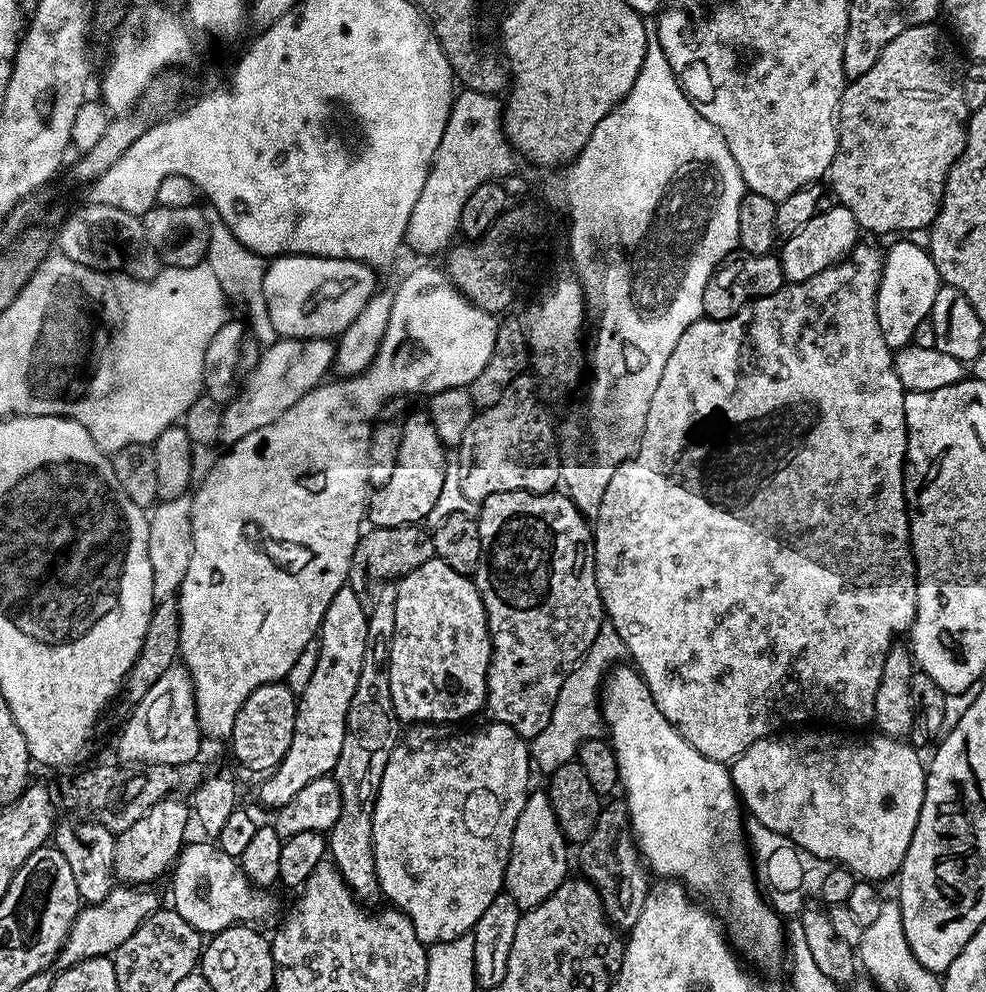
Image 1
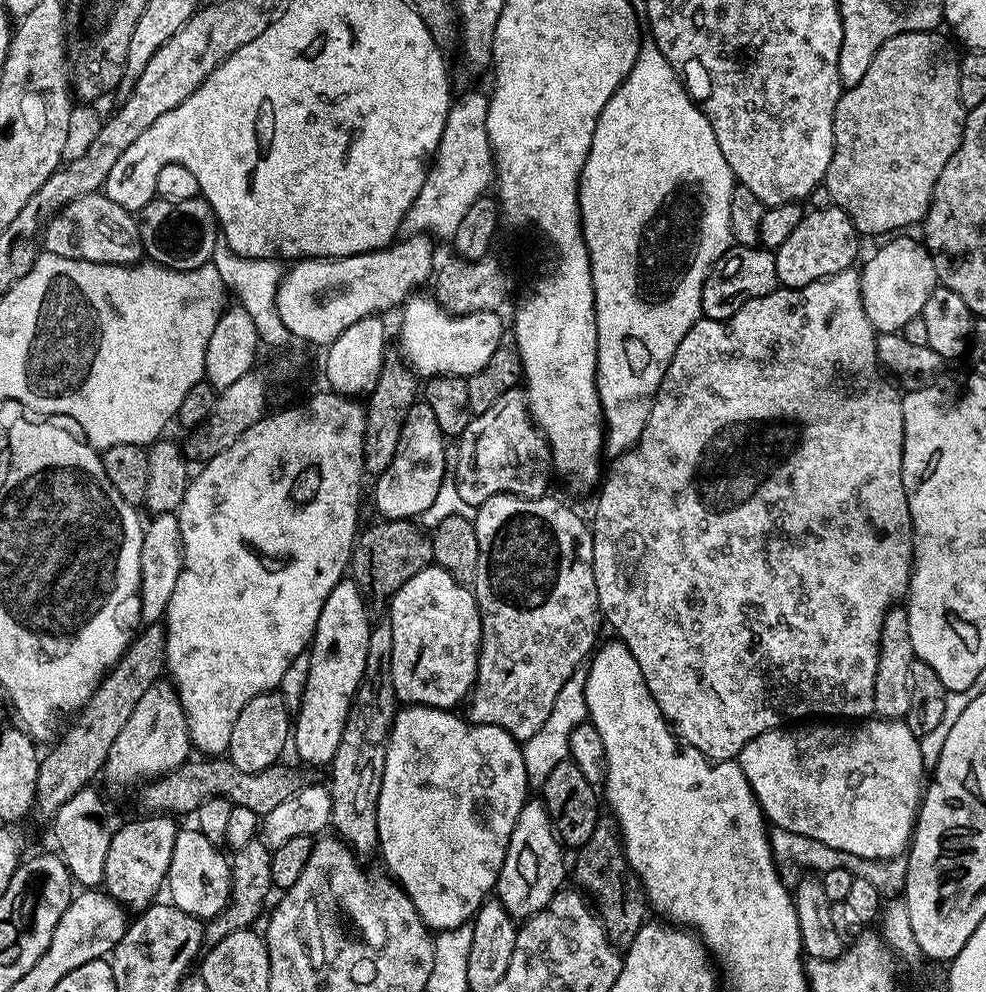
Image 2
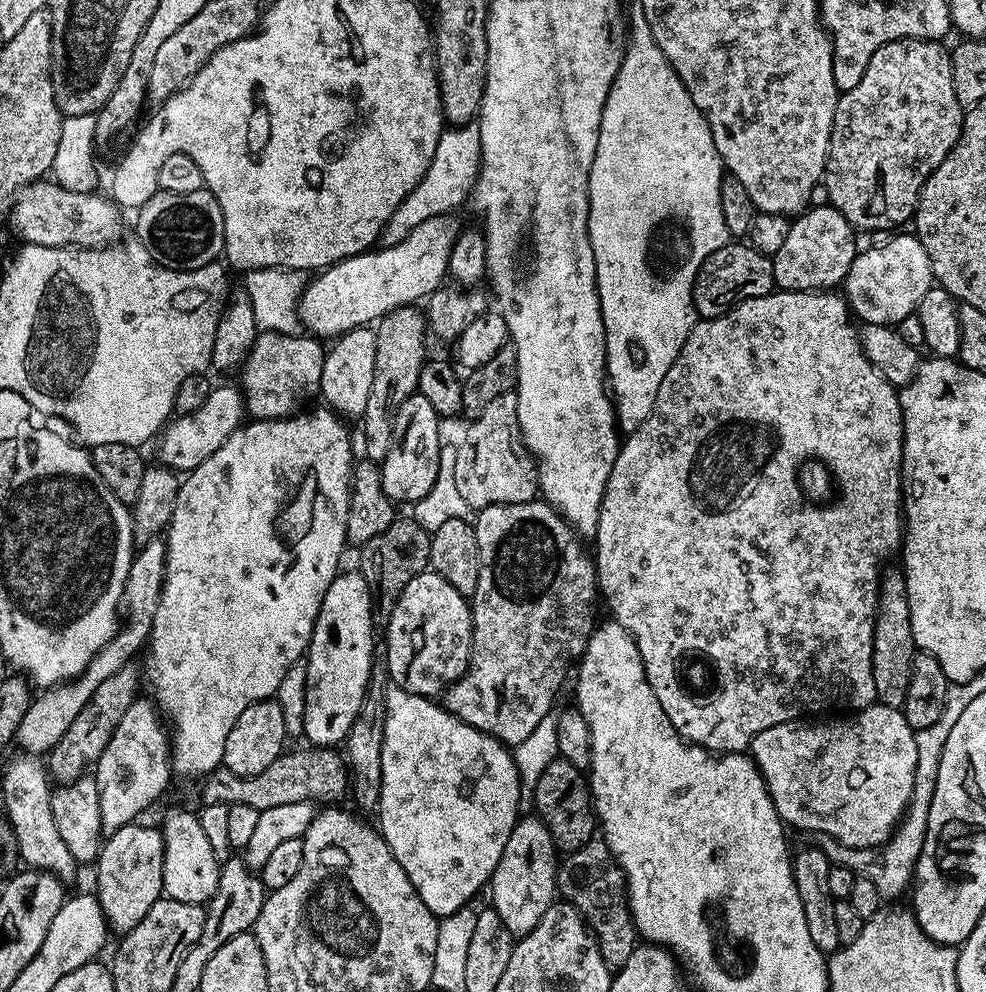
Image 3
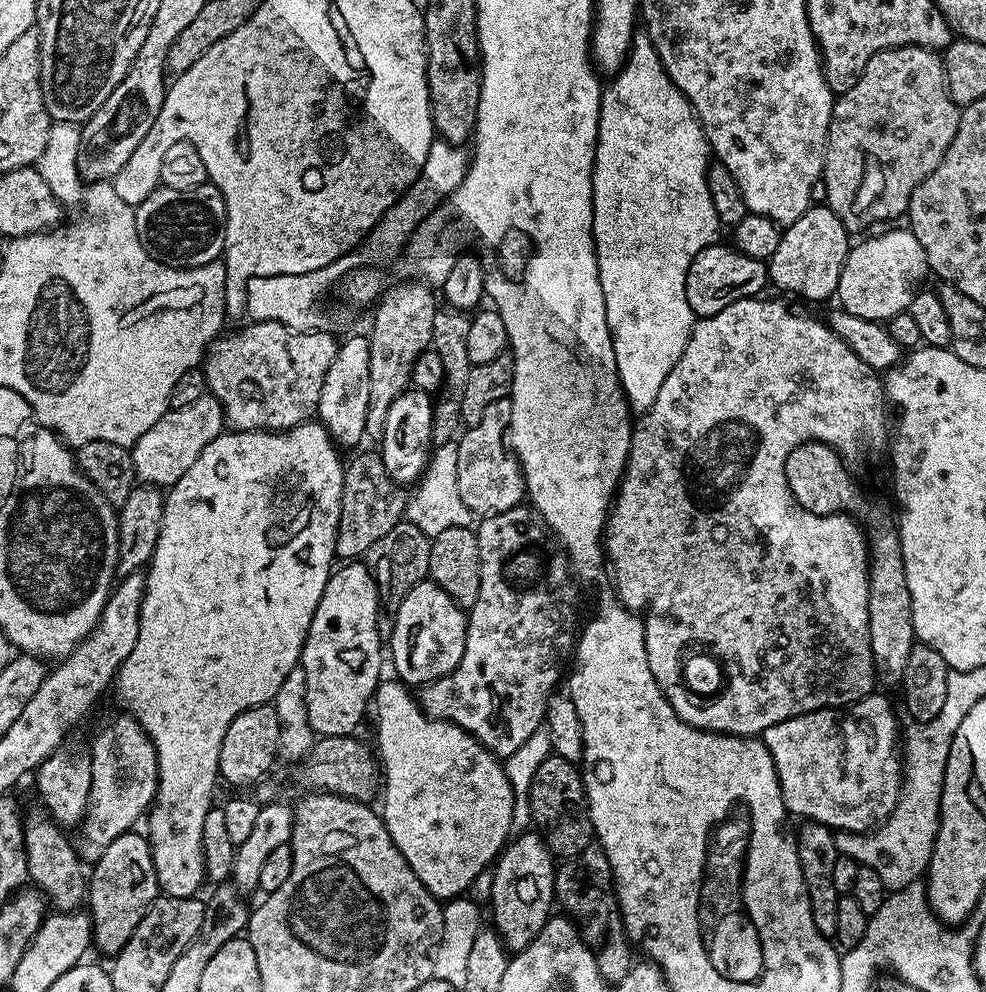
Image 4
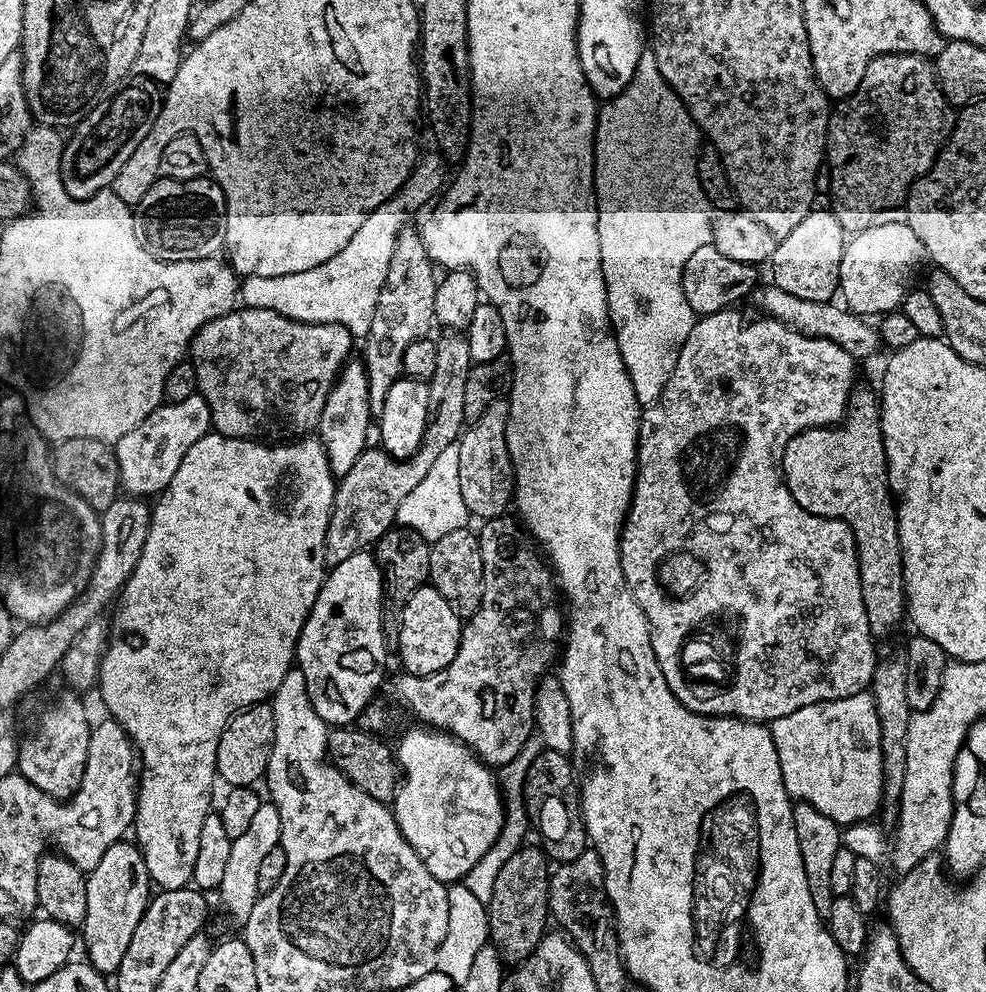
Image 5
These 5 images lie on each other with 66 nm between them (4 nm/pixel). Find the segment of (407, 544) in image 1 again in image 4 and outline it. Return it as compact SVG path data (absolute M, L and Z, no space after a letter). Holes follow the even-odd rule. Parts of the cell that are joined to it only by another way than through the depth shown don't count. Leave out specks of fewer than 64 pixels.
M406 518L394 526L394 530L388 531L366 554L366 563L372 569L372 576L376 580L376 589L380 595L380 607L383 609L376 619L378 634L381 641L391 641L394 634L395 612L398 606L402 606L402 598L418 586L418 582L429 579L428 567L430 566L430 546L431 539L418 530Z

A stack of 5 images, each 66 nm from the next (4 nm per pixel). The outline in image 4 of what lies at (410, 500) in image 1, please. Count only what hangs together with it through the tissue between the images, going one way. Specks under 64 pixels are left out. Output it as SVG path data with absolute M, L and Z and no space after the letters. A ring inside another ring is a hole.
M409 387L408 391L398 394L390 411L386 414L384 433L378 438L378 451L386 472L396 484L412 486L424 475L429 460L432 459L432 421L434 419L434 400L431 395L417 388Z

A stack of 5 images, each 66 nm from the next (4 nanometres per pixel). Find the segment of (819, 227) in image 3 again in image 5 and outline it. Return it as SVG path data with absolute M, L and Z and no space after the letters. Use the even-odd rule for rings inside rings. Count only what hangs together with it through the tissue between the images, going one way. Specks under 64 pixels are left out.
M817 207L808 212L790 234L779 237L770 261L771 283L778 285L786 294L806 298L806 302L826 302L837 295L840 287L839 266L846 243L846 233L838 222L835 212L827 207Z

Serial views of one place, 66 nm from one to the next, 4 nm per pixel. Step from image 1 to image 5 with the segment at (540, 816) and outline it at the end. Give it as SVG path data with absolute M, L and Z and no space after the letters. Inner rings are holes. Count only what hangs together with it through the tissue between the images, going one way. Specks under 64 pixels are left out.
M539 847L520 848L492 880L492 897L487 897L488 934L500 959L515 966L538 946L550 924L548 911L548 877L550 861Z

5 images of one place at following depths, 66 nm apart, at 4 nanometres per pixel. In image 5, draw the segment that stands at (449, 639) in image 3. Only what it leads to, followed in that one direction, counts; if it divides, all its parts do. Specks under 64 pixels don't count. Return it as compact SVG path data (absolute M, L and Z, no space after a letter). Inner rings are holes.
M425 586L414 590L408 601L400 609L400 646L398 655L404 665L403 671L415 676L429 676L454 662L454 654L458 654L462 618L438 594L438 590Z

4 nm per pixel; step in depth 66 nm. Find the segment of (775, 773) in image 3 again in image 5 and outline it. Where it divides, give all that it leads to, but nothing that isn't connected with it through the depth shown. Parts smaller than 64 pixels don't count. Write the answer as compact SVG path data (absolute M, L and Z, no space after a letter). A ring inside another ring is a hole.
M871 691L850 698L802 706L786 718L771 721L782 782L793 801L814 806L841 826L860 826L881 811L884 803L882 726Z

